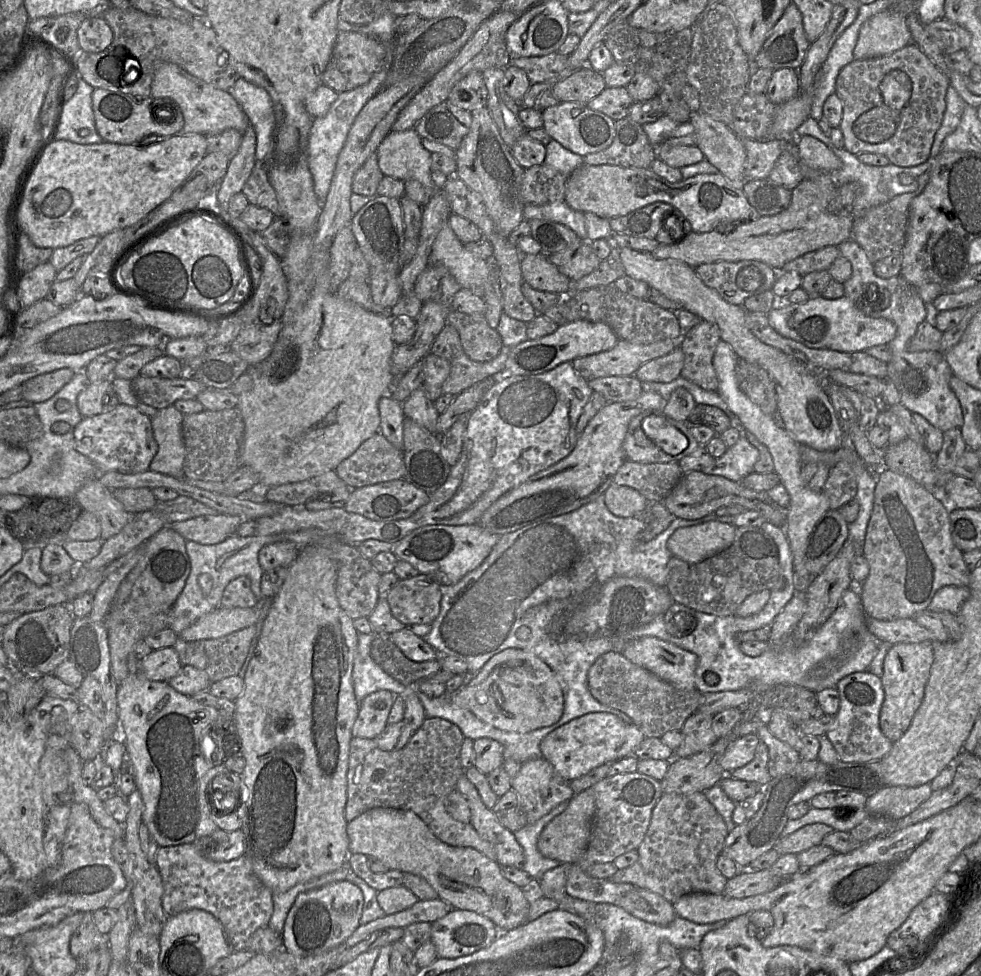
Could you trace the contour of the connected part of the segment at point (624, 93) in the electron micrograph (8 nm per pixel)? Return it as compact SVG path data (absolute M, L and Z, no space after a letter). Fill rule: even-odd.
M606 87L597 97L585 105L599 111L614 121L626 118L634 104L626 87Z

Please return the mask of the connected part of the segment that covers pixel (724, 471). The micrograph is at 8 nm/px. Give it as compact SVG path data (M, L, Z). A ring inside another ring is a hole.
M741 435L739 440L728 449L725 456L719 460L714 470L703 468L708 475L719 475L735 482L741 482L744 477L753 472L753 467L759 459L759 451Z

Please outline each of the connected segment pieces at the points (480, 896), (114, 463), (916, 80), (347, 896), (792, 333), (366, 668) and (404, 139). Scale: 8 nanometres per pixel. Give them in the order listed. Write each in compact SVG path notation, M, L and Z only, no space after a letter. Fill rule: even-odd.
M391 807L369 809L348 822L350 854L361 853L374 857L389 869L411 873L424 878L437 892L438 898L449 903L454 909L474 911L489 918L499 931L509 931L528 922L530 902L524 897L519 886L506 879L501 866L472 847L450 846L439 840L426 823L413 811Z
M118 403L112 409L83 417L74 428L75 449L88 457L100 472L135 474L149 470L158 445L153 437L151 418L137 407Z
M913 42L887 55L855 59L840 71L836 79L835 94L843 102L843 116L839 128L843 132L845 149L855 155L884 155L891 164L900 167L914 167L926 163L931 159L932 145L944 119L949 86L948 76Z
M348 881L332 882L300 893L284 921L283 948L295 956L310 956L340 945L360 926L363 905L361 889Z
M846 296L826 299L811 297L804 303L777 302L778 307L768 313L769 324L780 335L804 344L809 348L838 352L864 352L868 348L889 344L896 336L896 325L885 318L872 318L860 310Z
M358 633L358 647L353 662L353 691L358 703L367 695L387 690L396 695L407 695L407 686L384 672L371 658L373 634Z
M414 127L401 131L391 131L380 143L377 150L378 165L384 176L406 181L409 179L419 181L424 187L433 194L438 188L434 185L431 178L431 155L422 145L422 138L414 130Z

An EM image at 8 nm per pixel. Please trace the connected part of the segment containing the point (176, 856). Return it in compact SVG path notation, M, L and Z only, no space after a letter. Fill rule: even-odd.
M194 843L159 847L153 863L158 869L164 885L163 910L173 916L190 909L201 909L213 914L222 924L232 951L247 950L248 940L259 928L267 926L273 913L272 891L255 875L246 855L229 862L213 862L205 859Z

